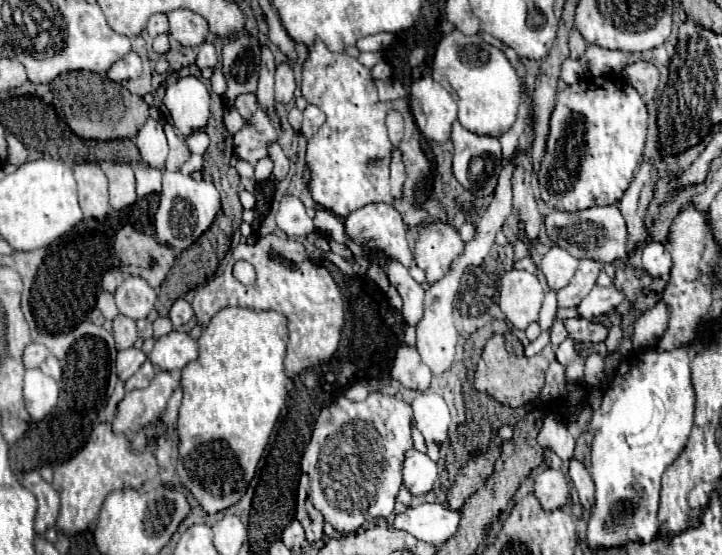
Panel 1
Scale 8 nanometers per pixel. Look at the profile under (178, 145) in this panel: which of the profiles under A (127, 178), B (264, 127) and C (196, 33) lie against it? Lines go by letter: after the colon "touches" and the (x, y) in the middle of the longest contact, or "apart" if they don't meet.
A: apart
B: apart
C: apart

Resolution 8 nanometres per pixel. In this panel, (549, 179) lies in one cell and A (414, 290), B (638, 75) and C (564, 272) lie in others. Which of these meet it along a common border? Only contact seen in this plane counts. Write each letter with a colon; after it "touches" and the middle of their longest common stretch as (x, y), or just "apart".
A: apart
B: touches (634, 88)
C: apart

